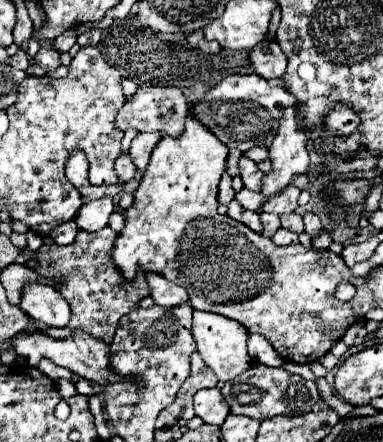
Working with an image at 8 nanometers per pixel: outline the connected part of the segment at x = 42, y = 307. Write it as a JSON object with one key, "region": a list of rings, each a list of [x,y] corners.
{"region":[[[28,284],[24,286],[24,296],[20,302],[20,308],[34,318],[36,322],[42,322],[46,326],[64,328],[70,320],[70,306],[62,298],[60,292],[56,292],[50,286],[44,284]]]}

